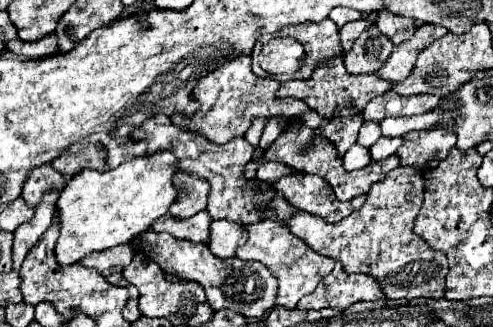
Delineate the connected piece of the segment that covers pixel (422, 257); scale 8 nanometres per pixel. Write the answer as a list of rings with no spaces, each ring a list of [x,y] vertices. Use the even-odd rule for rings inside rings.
[[[395,168],[385,180],[373,184],[365,204],[337,224],[329,224],[319,216],[297,212],[287,220],[291,232],[303,238],[315,252],[333,256],[343,264],[345,272],[365,272],[379,280],[387,298],[443,298],[445,276],[449,272],[445,252],[429,248],[413,234],[413,222],[423,202],[423,178],[415,168]]]

